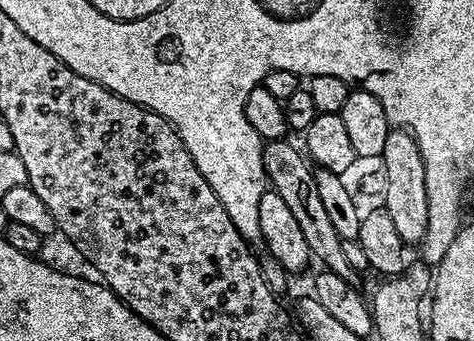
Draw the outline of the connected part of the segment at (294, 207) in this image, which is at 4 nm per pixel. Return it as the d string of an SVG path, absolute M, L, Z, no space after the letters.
M283 138L268 141L262 147L261 153L266 177L272 189L286 201L287 208L294 213L295 221L307 239L310 255L316 261L318 258L324 269L335 272L335 276L343 276L343 280L347 280L352 286L360 287L362 275L355 268L351 268L351 264L347 264L347 256L343 256L343 241L338 232L335 232L317 191L314 169L306 155L299 148L298 150Z

